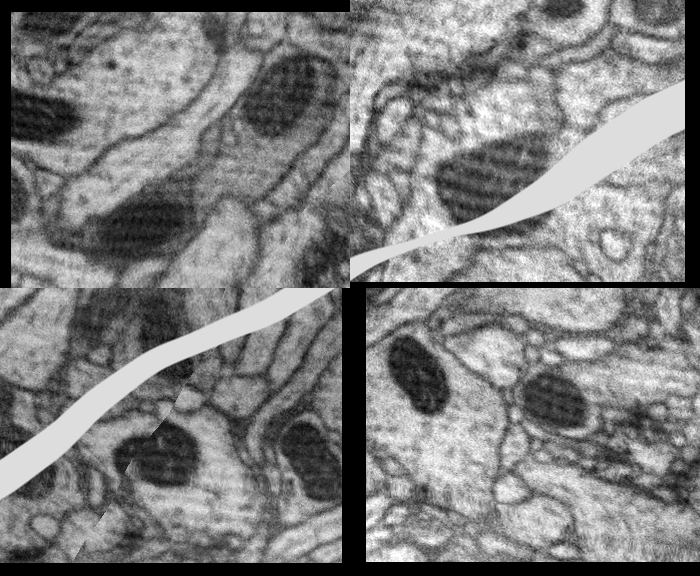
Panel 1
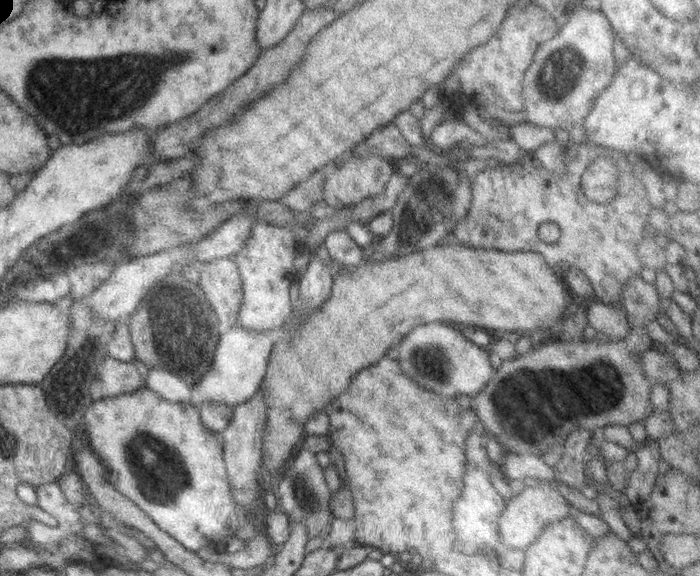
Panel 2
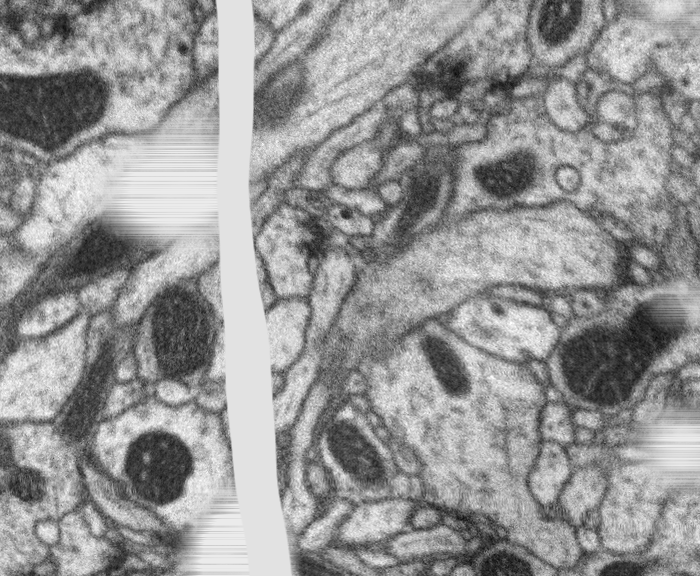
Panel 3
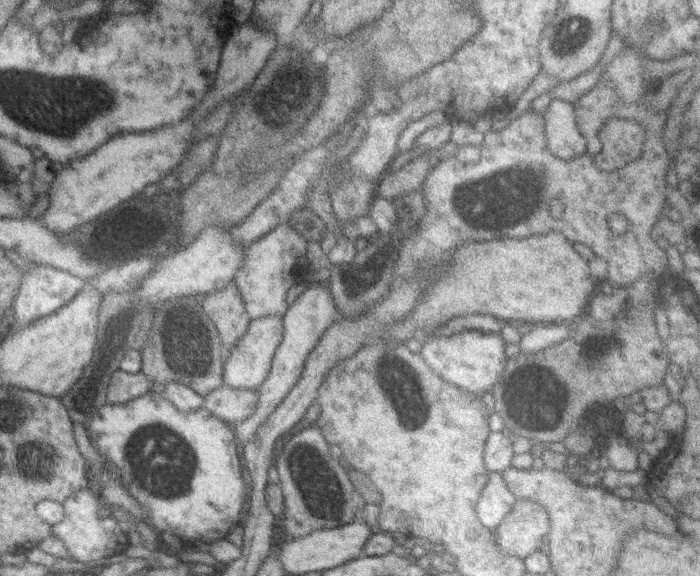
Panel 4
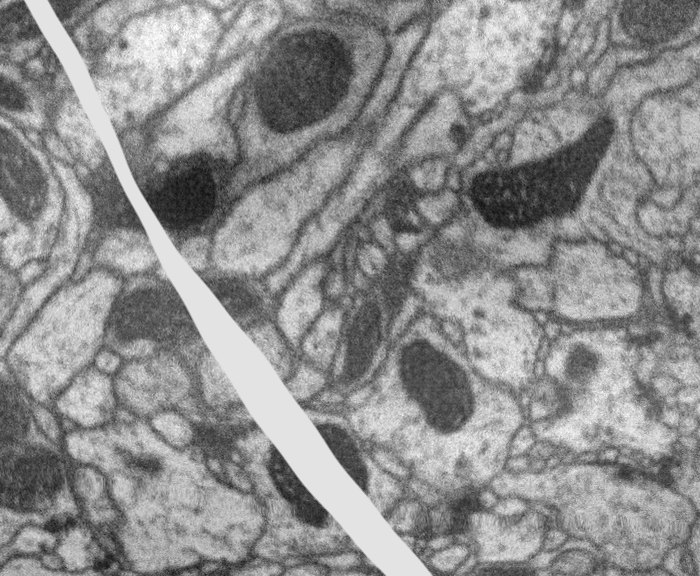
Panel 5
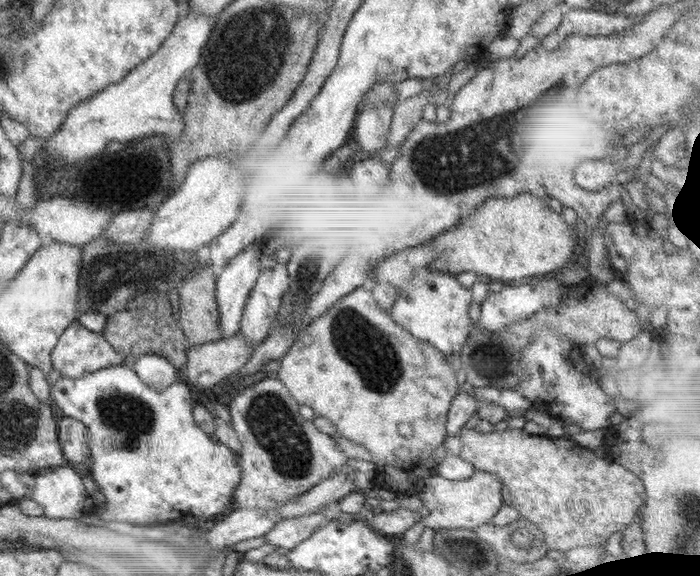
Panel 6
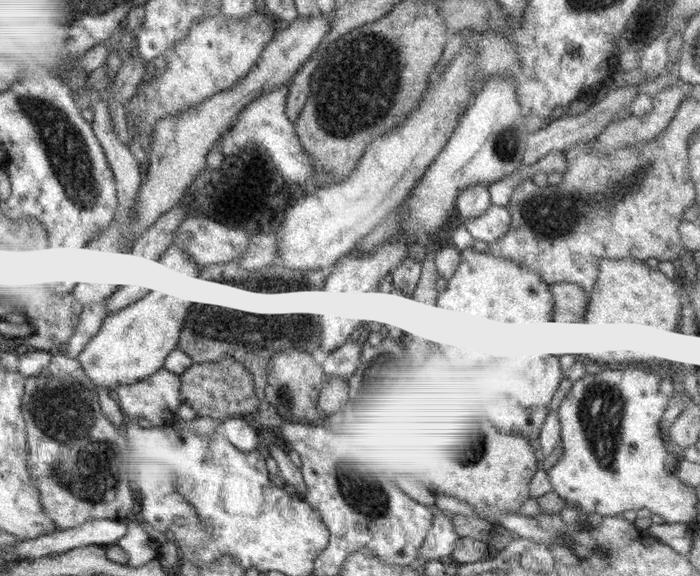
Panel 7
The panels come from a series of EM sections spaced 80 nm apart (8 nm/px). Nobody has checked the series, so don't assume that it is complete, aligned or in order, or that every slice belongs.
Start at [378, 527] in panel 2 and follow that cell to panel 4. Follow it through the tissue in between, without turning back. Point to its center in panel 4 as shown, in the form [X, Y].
[422, 442]

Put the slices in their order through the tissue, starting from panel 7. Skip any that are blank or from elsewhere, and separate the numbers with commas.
7, 5, 6, 1, 4, 3, 2

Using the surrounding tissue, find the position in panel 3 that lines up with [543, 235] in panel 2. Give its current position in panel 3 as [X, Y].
[560, 180]

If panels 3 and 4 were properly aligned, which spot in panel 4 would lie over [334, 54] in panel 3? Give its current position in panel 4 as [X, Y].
[338, 59]

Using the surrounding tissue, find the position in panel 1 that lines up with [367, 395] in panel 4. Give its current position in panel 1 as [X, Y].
[384, 379]

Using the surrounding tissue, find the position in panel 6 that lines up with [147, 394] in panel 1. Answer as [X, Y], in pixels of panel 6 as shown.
[127, 344]

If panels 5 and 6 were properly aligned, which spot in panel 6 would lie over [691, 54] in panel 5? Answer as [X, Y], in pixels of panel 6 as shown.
[651, 23]

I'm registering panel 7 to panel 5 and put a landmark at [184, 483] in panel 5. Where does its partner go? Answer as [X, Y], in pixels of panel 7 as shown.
[244, 487]

